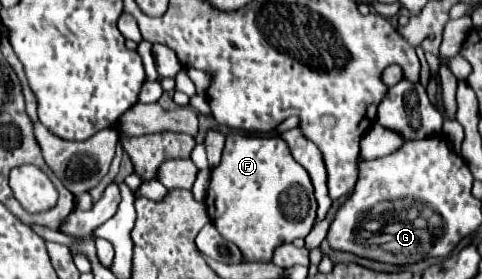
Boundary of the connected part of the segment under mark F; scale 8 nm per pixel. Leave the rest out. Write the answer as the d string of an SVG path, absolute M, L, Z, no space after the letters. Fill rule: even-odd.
M228 133L222 161L212 169L212 181L204 203L208 207L210 221L224 239L232 241L242 251L244 263L272 261L274 251L280 245L292 243L294 239L304 239L316 221L316 199L310 177L306 169L292 159L286 143L280 137L250 137L242 133Z

